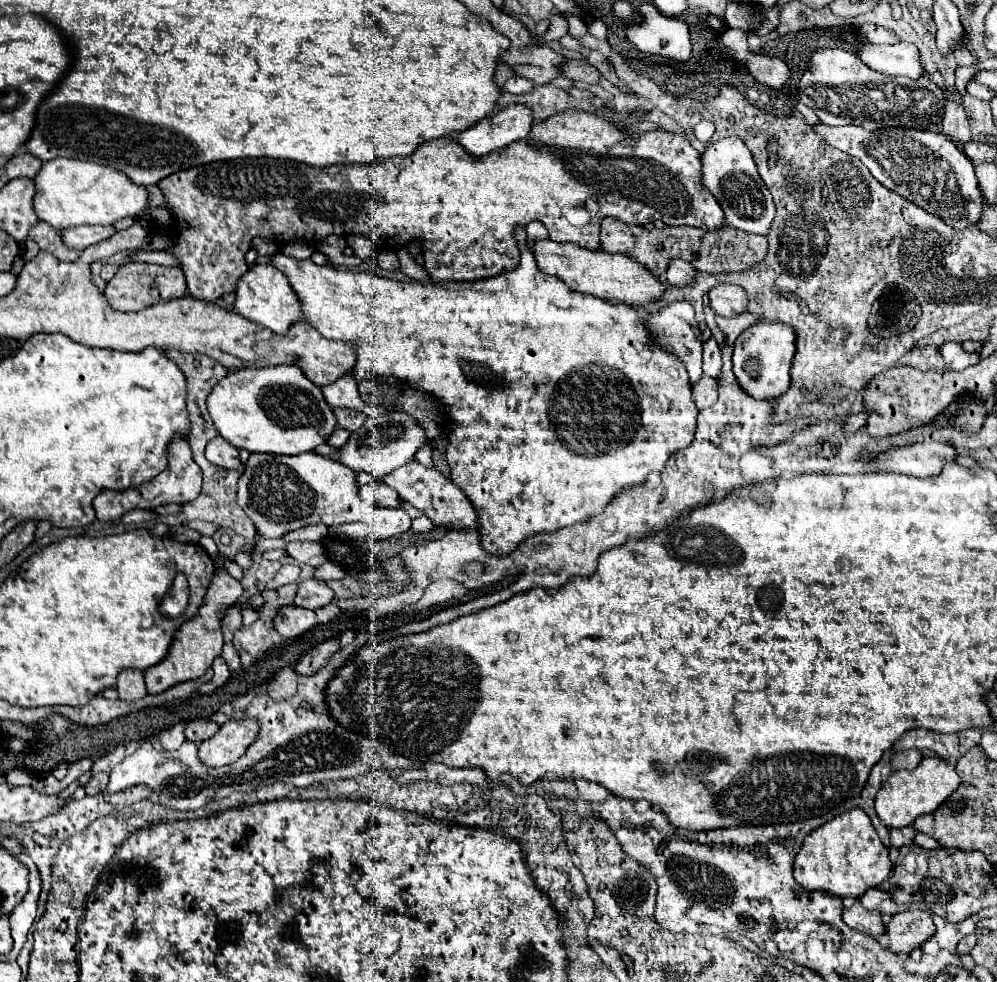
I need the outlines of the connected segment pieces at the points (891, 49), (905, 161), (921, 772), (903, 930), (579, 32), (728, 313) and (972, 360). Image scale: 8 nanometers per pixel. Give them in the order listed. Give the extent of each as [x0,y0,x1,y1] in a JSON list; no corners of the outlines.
[[857,42,923,78],[811,124,981,230],[875,758,961,830],[885,910,935,954],[567,16,587,38],[709,284,747,318],[939,342,981,370]]

